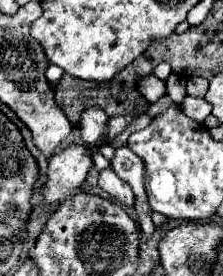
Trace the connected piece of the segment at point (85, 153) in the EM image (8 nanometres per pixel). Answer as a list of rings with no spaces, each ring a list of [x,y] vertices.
[[[68,145],[60,153],[54,153],[50,157],[48,167],[48,183],[44,189],[46,203],[58,203],[66,197],[70,197],[74,191],[80,189],[80,185],[86,179],[86,173],[92,167],[94,151],[98,147],[88,145]]]

